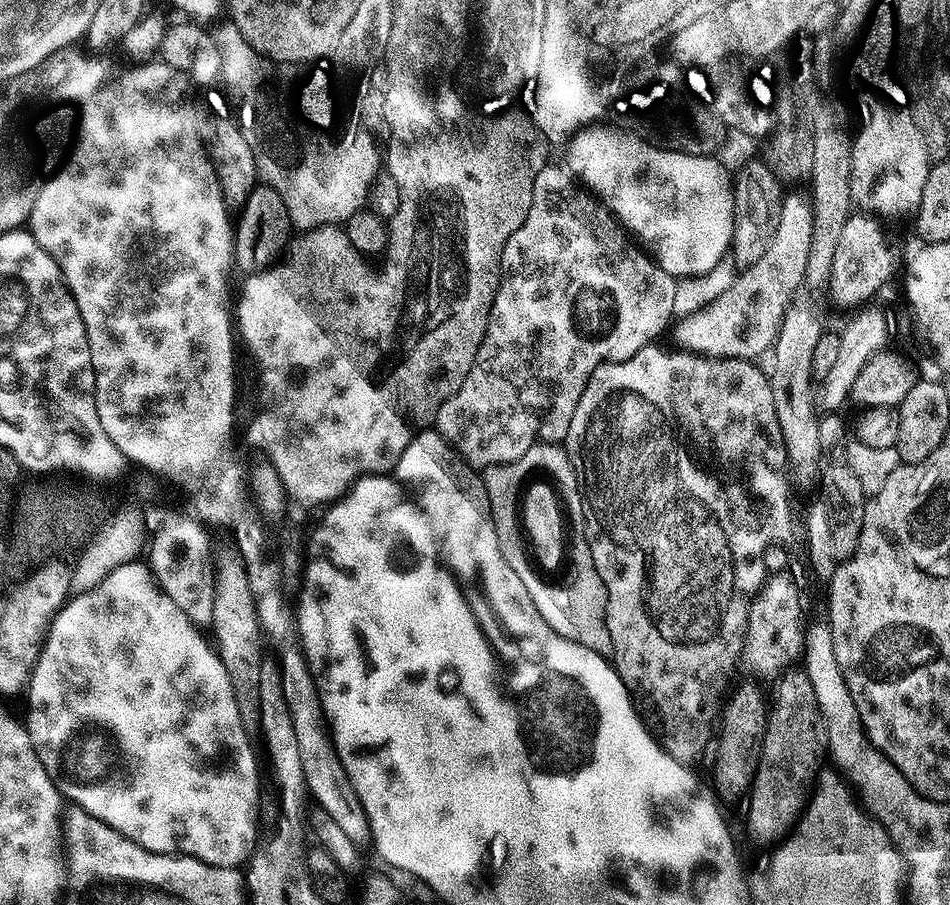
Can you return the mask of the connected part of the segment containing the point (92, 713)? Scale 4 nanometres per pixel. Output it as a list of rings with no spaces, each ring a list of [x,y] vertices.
[[[129,562],[118,566],[109,576],[102,578],[102,582],[94,586],[94,590],[75,593],[51,621],[42,641],[40,657],[33,665],[26,685],[26,727],[30,742],[34,742],[34,750],[46,774],[50,774],[50,778],[60,789],[61,797],[68,799],[69,796],[75,807],[84,808],[94,818],[106,822],[106,826],[118,830],[123,836],[151,852],[192,856],[219,868],[239,869],[247,865],[250,857],[257,851],[256,822],[258,824],[258,809],[262,801],[260,772],[256,769],[253,741],[242,728],[238,716],[230,678],[227,677],[226,669],[209,637],[204,637],[200,632],[203,631],[190,618],[186,618],[186,614],[182,614],[182,610],[178,610],[178,606],[174,606],[172,599],[160,589],[147,563]]]

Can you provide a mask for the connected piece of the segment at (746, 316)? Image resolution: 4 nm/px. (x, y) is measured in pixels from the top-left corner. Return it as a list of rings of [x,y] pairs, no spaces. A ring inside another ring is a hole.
[[[784,196],[780,202],[780,215],[776,217],[776,229],[770,238],[770,246],[766,246],[766,254],[754,262],[754,266],[743,269],[737,275],[730,290],[718,294],[714,302],[710,302],[702,310],[689,316],[679,317],[674,324],[676,340],[681,349],[695,352],[697,356],[715,358],[717,360],[751,360],[755,361],[764,351],[771,349],[780,333],[780,324],[784,320],[784,311],[793,303],[794,297],[801,291],[806,274],[806,258],[810,254],[810,238],[812,237],[812,205],[807,199],[798,196]]]

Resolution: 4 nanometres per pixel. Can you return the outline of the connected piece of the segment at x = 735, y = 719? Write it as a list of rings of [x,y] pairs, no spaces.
[[[744,684],[728,700],[724,708],[724,725],[720,728],[720,741],[716,744],[716,757],[712,760],[710,787],[725,805],[747,797],[756,767],[760,761],[760,741],[764,739],[764,728],[768,725],[769,709],[766,698],[752,684]]]

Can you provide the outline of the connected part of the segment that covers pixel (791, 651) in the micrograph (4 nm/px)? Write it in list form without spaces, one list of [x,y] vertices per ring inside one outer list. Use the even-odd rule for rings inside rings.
[[[772,574],[764,581],[764,587],[756,593],[748,606],[748,623],[742,641],[742,664],[756,676],[776,678],[804,654],[806,619],[800,605],[800,588],[788,574]]]

